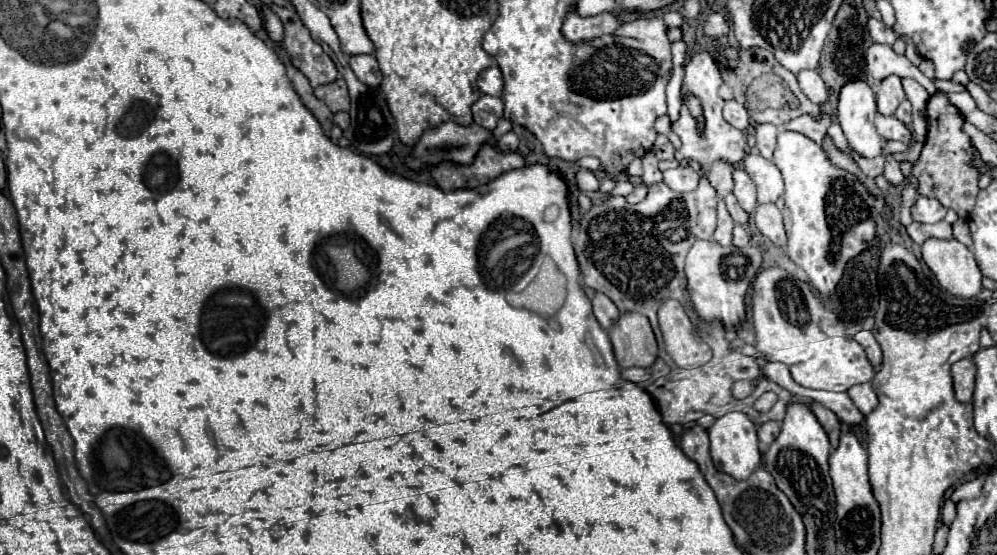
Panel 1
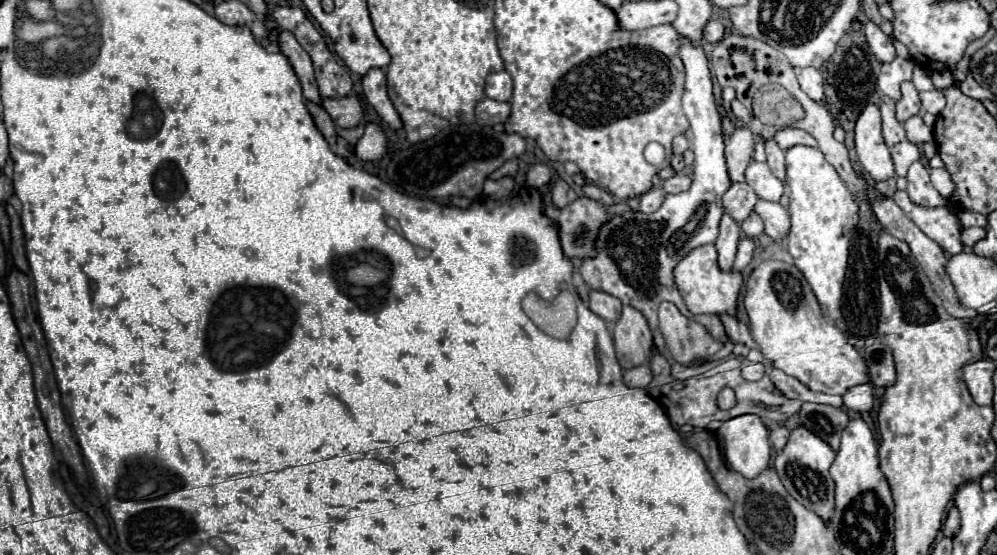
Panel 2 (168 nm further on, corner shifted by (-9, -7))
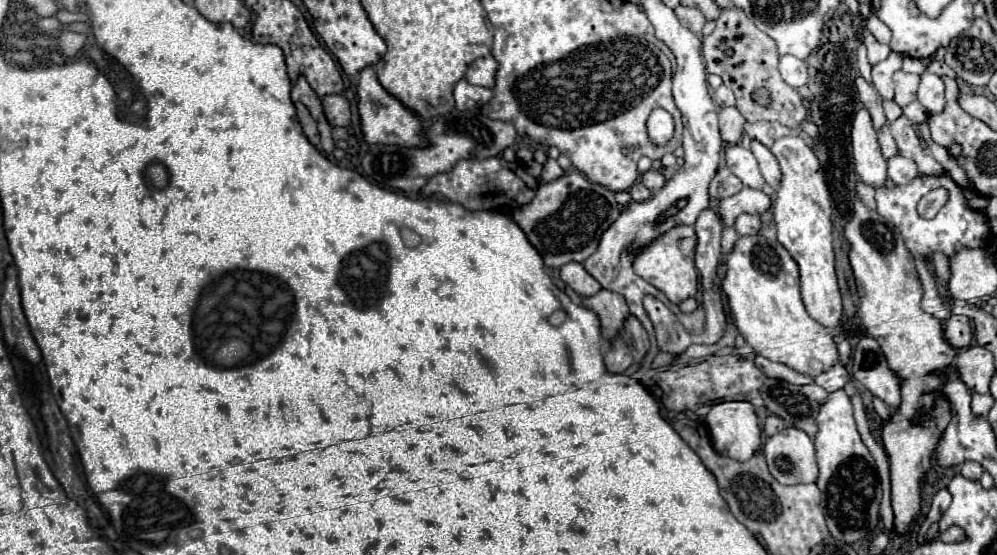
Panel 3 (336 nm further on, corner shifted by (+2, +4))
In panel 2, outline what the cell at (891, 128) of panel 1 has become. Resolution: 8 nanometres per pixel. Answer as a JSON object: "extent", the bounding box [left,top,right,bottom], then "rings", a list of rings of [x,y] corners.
{"extent":[880,105,906,147],"rings":[[[880,105],[880,111],[882,111],[882,131],[884,131],[886,145],[894,147],[896,143],[906,141],[906,131],[894,117],[894,107],[892,105]]]}

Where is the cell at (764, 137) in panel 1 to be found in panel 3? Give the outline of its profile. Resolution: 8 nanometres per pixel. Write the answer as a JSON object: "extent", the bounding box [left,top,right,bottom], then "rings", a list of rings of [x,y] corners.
{"extent":[751,140,781,188],"rings":[[[753,140],[751,142],[751,152],[755,154],[755,158],[759,162],[759,168],[761,168],[761,174],[765,178],[765,182],[771,188],[777,188],[781,184],[781,170],[779,170],[779,164],[777,164],[775,156],[771,154],[771,150],[767,146],[763,146],[761,142]]]}

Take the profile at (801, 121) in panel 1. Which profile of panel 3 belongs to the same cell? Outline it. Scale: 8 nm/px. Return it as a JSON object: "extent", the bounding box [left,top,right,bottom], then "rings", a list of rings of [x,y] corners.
{"extent":[745,120,791,148],"rings":[[[759,120],[759,122],[745,122],[745,134],[753,140],[759,140],[767,148],[771,148],[777,138],[791,134],[791,130],[783,124],[777,124],[777,122]]]}

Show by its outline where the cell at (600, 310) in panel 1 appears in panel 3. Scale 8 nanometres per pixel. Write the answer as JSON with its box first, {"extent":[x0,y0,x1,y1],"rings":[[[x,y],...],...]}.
{"extent":[559,264,601,296],"rings":[[[563,264],[559,276],[581,296],[593,296],[601,290],[601,284],[583,268],[583,264]]]}

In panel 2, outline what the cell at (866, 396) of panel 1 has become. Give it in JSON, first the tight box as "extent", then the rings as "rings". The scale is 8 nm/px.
{"extent":[842,383,874,413],"rings":[[[870,383],[856,385],[842,399],[844,399],[844,407],[846,409],[856,411],[856,413],[866,413],[874,405],[874,389],[872,389]]]}

